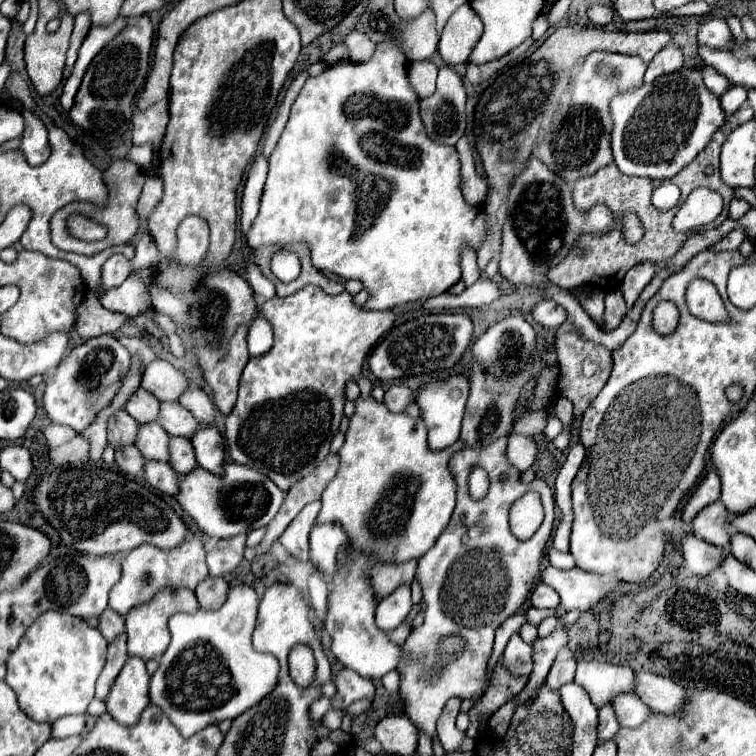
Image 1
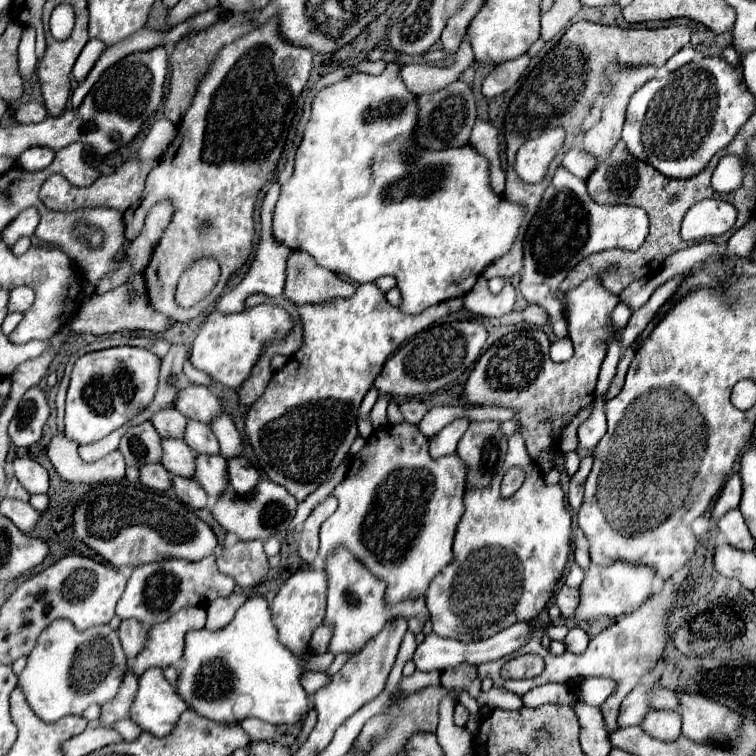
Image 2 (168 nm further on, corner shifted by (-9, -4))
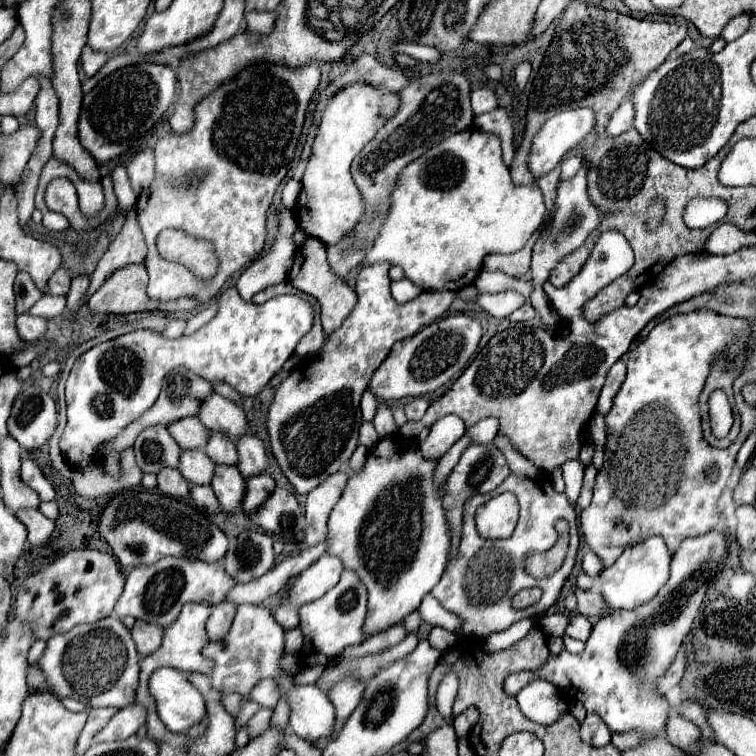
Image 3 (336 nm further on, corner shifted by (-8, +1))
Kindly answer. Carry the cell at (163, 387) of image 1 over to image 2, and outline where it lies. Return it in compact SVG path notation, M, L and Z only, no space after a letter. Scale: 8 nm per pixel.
M190 384L184 392L180 392L174 408L182 412L186 418L204 424L210 424L216 416L224 414L220 400L206 386L196 386L196 384Z

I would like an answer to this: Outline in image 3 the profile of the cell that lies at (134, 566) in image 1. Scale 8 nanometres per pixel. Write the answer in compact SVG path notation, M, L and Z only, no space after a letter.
M165 557L155 565L135 567L127 575L125 591L115 605L115 615L117 617L131 615L141 621L167 627L177 619L185 603L193 601L203 605L217 605L235 585L237 585L235 579L231 579L231 575L225 573L223 561L203 563L199 559L187 559L187 557Z

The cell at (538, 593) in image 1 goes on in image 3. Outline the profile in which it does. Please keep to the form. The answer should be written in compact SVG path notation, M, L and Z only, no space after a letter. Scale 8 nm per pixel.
M575 589L575 597L577 597L577 613L591 617L591 615L599 615L607 605L601 597L601 593L597 589Z

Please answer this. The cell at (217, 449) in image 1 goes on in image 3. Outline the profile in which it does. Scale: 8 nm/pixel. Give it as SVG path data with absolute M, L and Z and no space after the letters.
M259 473L259 475L247 477L245 483L247 483L247 491L243 497L243 511L247 515L251 515L257 511L257 507L263 503L263 499L267 499L267 495L273 491L275 481L267 473Z

